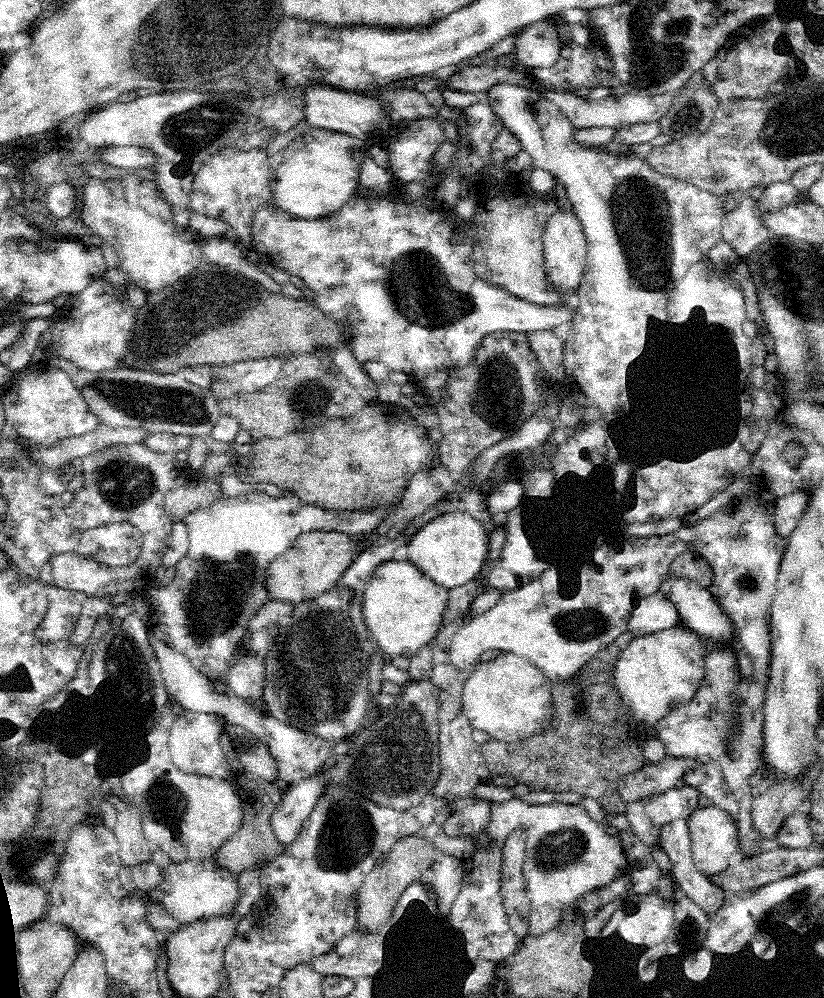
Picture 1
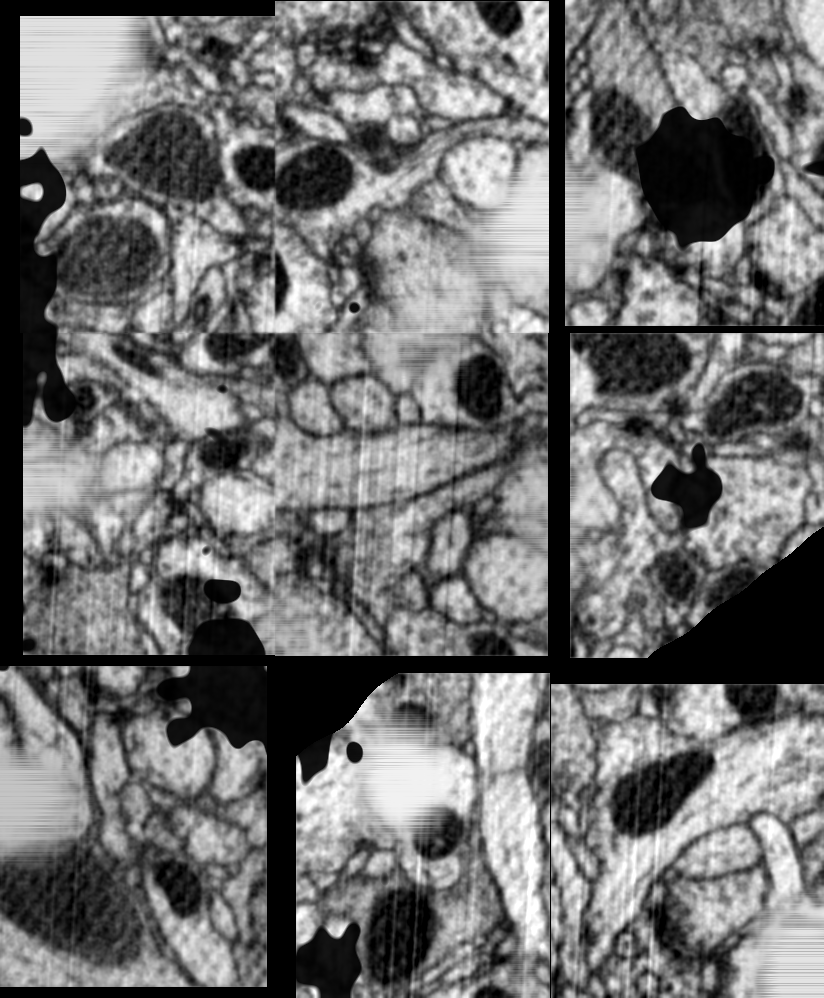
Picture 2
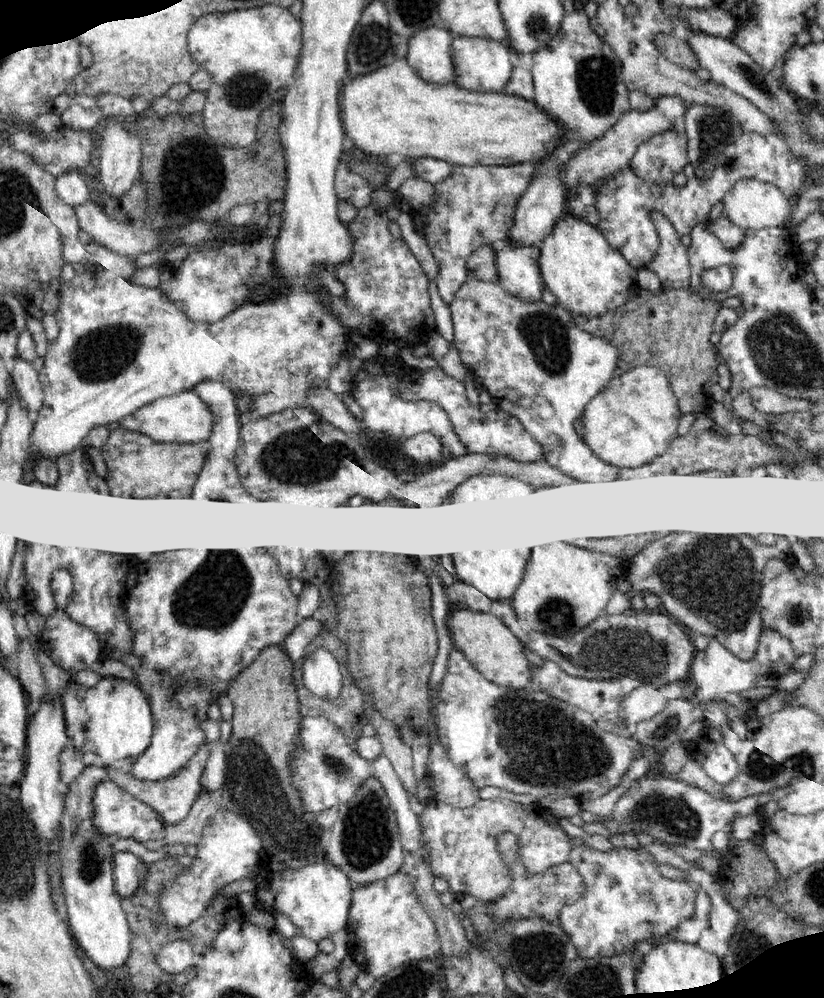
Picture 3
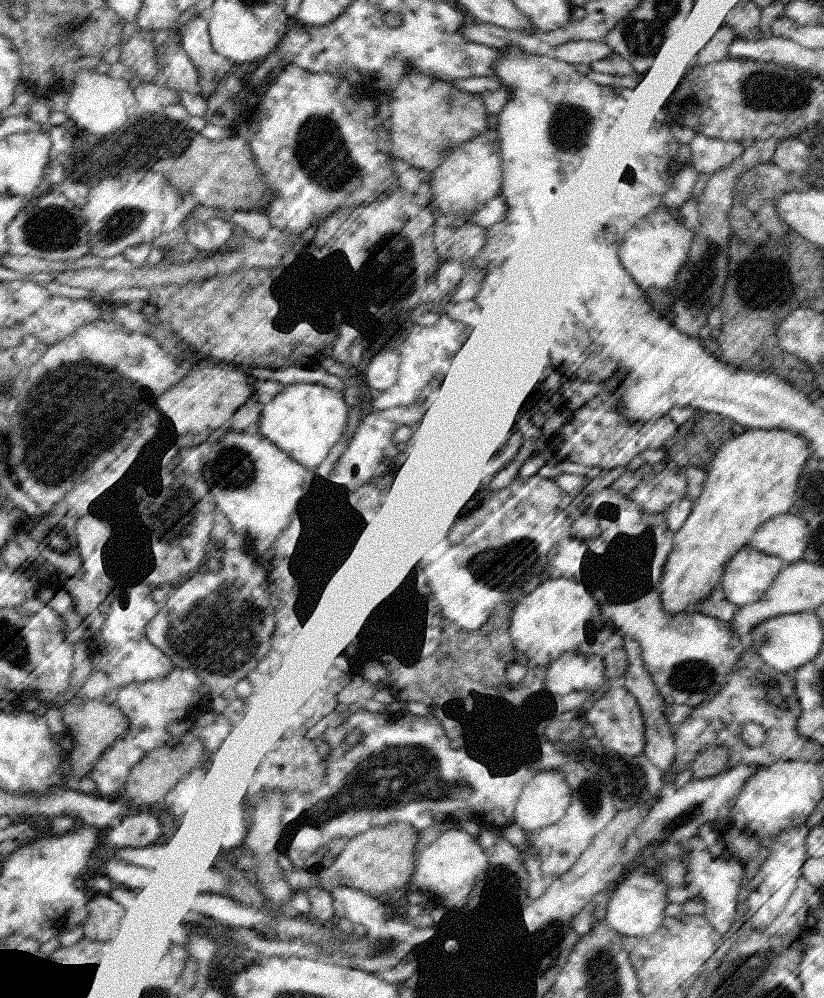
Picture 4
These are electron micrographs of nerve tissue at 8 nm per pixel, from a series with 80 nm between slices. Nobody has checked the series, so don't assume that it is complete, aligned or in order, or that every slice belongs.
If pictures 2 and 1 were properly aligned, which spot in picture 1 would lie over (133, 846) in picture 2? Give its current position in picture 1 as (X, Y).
(242, 103)

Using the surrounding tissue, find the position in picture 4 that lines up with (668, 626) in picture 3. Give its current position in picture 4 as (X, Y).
(188, 567)

